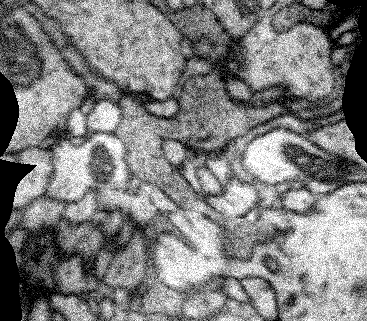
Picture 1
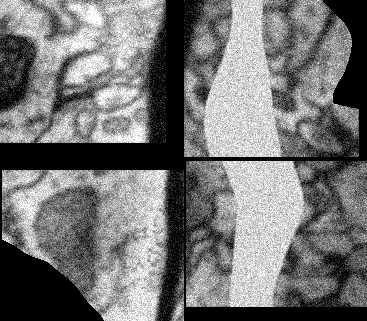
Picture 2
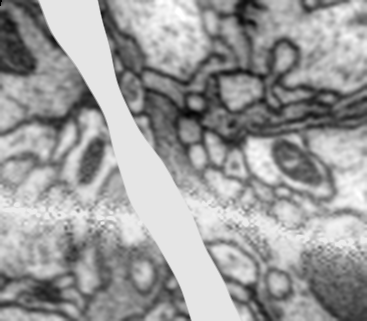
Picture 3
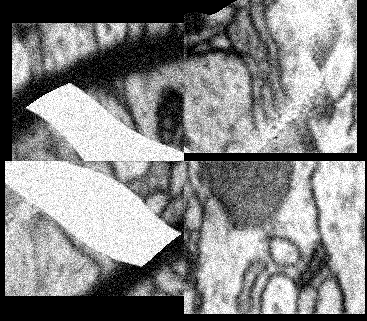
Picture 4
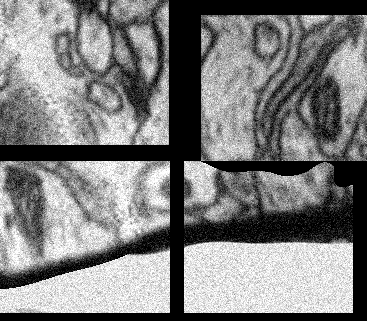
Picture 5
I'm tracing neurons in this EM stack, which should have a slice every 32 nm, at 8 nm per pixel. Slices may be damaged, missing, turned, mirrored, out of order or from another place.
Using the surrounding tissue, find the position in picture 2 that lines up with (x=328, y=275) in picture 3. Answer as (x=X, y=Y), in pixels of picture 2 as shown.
(x=85, y=209)

